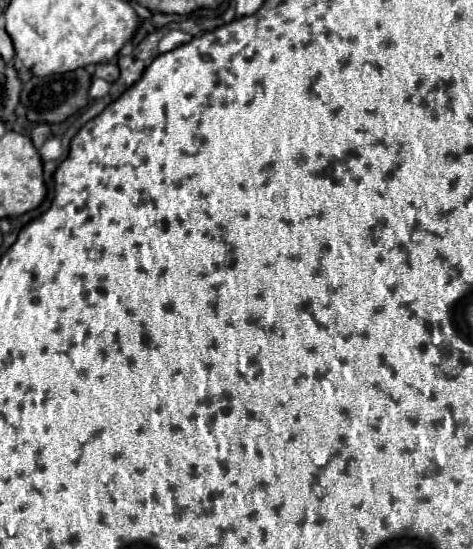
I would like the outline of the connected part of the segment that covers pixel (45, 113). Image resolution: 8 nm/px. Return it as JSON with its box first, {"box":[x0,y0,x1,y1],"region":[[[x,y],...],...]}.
{"box":[21,69,91,123],"region":[[[77,69],[73,73],[57,77],[31,77],[21,91],[21,107],[31,123],[61,123],[73,113],[81,111],[87,105],[87,91],[91,85],[91,75],[87,69]]]}

